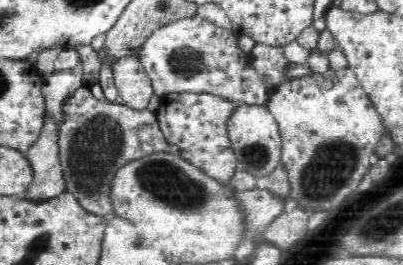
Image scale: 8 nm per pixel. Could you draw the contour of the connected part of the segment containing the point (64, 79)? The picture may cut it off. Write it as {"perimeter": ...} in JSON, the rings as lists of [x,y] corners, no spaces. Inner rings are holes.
{"perimeter":[[[80,63],[78,66],[73,67],[71,70],[55,70],[53,74],[45,80],[45,84],[42,87],[42,94],[44,95],[45,102],[47,104],[44,106],[47,113],[45,114],[45,120],[52,116],[57,124],[62,122],[63,113],[62,106],[64,102],[83,85],[84,67]]]}

